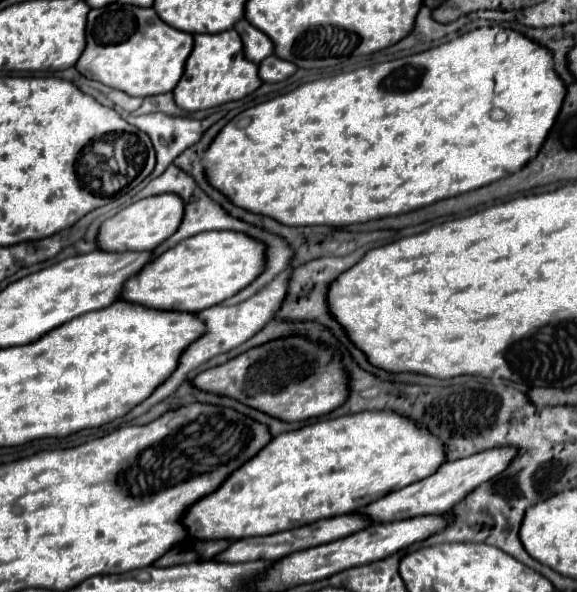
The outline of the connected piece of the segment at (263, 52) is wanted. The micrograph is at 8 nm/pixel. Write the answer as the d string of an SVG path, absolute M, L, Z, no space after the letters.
M246 19L238 21L238 23L234 25L234 29L236 29L238 35L242 37L246 59L250 59L250 61L254 61L254 63L260 63L264 57L272 55L272 51L274 51L272 41L270 41L262 31L258 31L256 27L252 27Z

